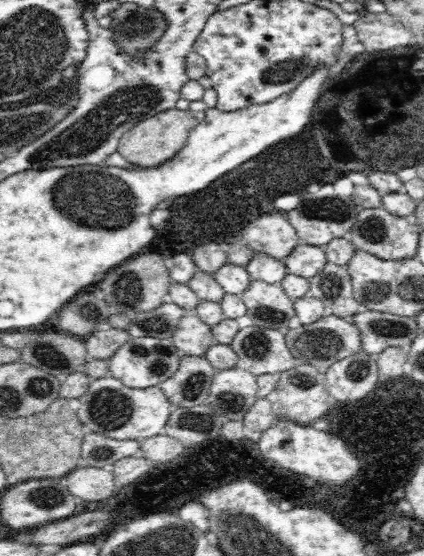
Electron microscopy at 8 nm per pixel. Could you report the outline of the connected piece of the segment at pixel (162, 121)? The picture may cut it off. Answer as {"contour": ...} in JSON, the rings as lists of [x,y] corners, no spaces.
{"contour":[[[176,108],[164,110],[151,118],[138,122],[131,128],[124,129],[116,152],[137,167],[159,166],[171,160],[182,150],[189,133],[197,125],[198,120],[195,119],[194,112],[191,110],[183,111]]]}

